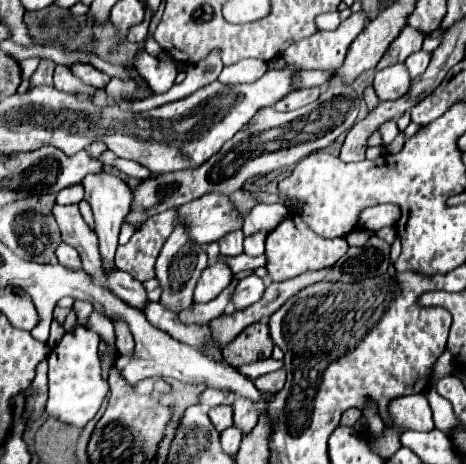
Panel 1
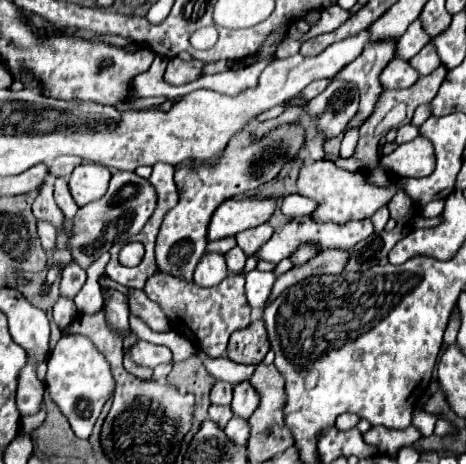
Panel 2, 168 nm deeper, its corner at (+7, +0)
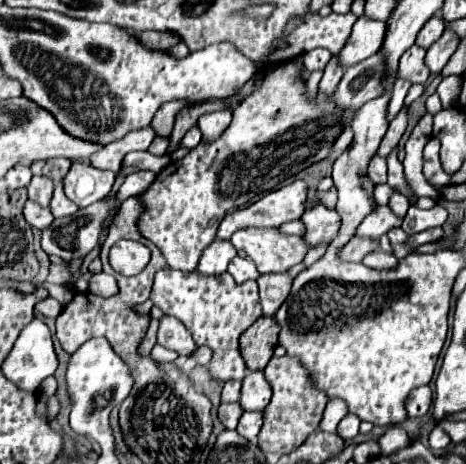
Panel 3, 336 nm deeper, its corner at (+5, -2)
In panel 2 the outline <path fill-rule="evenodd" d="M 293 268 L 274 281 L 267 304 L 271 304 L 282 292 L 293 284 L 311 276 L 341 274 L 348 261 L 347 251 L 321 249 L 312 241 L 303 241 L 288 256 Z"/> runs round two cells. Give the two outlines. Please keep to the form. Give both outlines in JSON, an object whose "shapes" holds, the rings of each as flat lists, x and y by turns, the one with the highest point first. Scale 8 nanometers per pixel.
{"shapes":[[[303,241,293,249,292,253,289,253,288,258,292,262,292,266,301,267,308,263,308,260,315,259,320,251,322,251,320,245,312,243,312,241]],[[323,249,319,255,315,256,315,259,308,260,308,263,301,267,293,267,277,277,272,285,271,293,269,293,267,304,271,304,287,288,291,288,293,284,301,282,305,278,341,274,347,261,347,251]]]}

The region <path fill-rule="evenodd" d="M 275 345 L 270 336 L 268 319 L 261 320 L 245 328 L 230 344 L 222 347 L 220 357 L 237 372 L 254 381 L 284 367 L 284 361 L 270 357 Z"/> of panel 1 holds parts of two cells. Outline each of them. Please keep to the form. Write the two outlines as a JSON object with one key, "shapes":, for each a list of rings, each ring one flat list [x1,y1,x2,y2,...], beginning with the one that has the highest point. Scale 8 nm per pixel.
{"shapes":[[[268,319,261,320,245,328,230,344,222,347,220,357,231,367,242,367,270,358,275,345,270,336]],[[267,358,262,360,256,360,256,362,249,365,242,365,242,367,236,367,237,372,247,376,249,380,254,381,259,376,268,374,274,370,284,367,284,361,277,361,273,358]]]}

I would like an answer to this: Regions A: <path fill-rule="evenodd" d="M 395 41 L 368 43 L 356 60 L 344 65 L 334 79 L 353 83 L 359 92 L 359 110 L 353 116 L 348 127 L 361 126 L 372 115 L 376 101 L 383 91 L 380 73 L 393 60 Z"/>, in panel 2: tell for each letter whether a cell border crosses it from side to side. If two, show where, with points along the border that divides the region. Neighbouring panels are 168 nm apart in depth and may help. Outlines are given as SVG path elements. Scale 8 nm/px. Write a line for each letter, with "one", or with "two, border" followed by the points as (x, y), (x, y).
A: one

